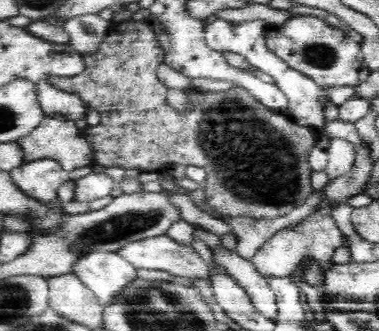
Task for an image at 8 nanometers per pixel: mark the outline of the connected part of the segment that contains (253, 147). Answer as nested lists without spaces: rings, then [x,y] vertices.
[[[146,20],[144,21],[122,21],[121,23],[113,24],[110,32],[105,38],[101,38],[99,41],[98,49],[94,53],[84,56],[85,69],[82,74],[78,76],[48,76],[48,83],[53,87],[56,87],[62,91],[72,93],[80,96],[82,100],[88,103],[88,106],[96,109],[101,116],[101,121],[95,126],[88,126],[84,131],[85,137],[92,145],[94,153],[94,164],[101,164],[102,166],[119,166],[122,168],[139,168],[142,171],[161,171],[168,169],[170,166],[179,165],[196,165],[202,167],[206,172],[206,178],[204,180],[205,189],[205,206],[210,206],[207,209],[202,210],[206,214],[218,216],[221,218],[222,214],[227,216],[247,216],[248,218],[257,218],[258,220],[272,220],[272,218],[278,218],[278,216],[286,216],[290,210],[296,208],[296,206],[304,204],[306,199],[313,192],[313,185],[311,184],[311,174],[313,170],[308,162],[309,152],[316,146],[316,140],[319,136],[319,131],[311,127],[304,127],[290,122],[288,118],[284,118],[282,114],[274,114],[274,110],[260,104],[245,88],[240,86],[234,86],[226,92],[198,92],[196,88],[187,87],[184,91],[187,94],[188,100],[190,100],[190,109],[177,111],[173,107],[168,105],[166,94],[168,94],[168,87],[164,86],[160,79],[158,79],[157,70],[158,66],[162,63],[163,50],[158,42],[158,38],[155,36],[154,30],[149,26]]]

